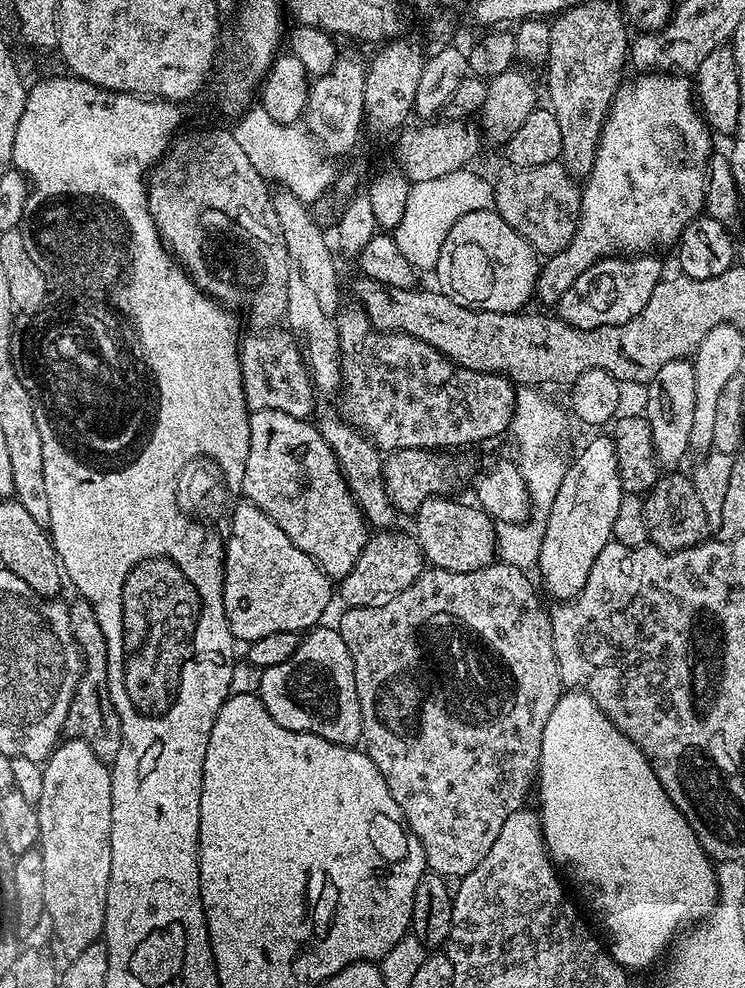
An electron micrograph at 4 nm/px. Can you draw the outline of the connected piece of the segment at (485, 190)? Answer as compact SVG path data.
M472 170L451 172L442 178L430 178L430 182L418 182L409 187L406 210L402 214L402 222L398 222L394 229L394 239L406 262L410 262L417 273L431 273L438 266L442 242L446 242L446 234L450 234L458 218L478 210L491 212L496 207L493 181L468 171Z

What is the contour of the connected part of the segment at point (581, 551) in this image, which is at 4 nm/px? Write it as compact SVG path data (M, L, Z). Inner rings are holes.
M611 435L596 436L573 460L571 457L564 470L562 486L558 486L558 494L554 497L554 506L550 506L538 573L542 588L544 583L543 591L548 591L553 601L570 601L578 595L582 586L586 586L594 558L598 558L604 547L613 543L614 517L618 515L618 506L622 506L624 495L618 474L616 441Z

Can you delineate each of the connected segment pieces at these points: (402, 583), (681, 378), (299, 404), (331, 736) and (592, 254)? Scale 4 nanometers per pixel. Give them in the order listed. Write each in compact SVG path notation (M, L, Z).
M382 530L377 534L369 535L366 546L362 550L362 554L358 558L358 562L354 562L354 566L350 570L350 574L346 574L343 580L338 584L338 596L344 599L342 602L344 608L379 608L381 604L390 596L396 596L402 590L406 590L406 586L410 586L419 578L420 573L425 571L426 561L423 552L420 551L420 543L417 542L415 535L404 532L396 532L397 530Z
M685 358L666 362L658 374L647 383L648 393L643 416L650 422L650 434L654 438L656 463L664 470L681 467L684 455L693 447L690 429L694 427L694 366Z
M268 330L263 334L248 334L239 341L242 390L249 413L258 410L282 410L299 420L308 420L312 412L314 389L304 362L304 353L291 331Z
M317 626L301 639L296 652L279 666L270 666L259 673L260 701L266 706L270 718L278 722L278 726L286 726L286 730L318 734L335 744L356 746L362 740L362 714L358 702L358 690L354 682L354 662L350 658L350 650L346 650L346 642L342 642L339 631L335 627Z
M640 74L637 77L637 80L632 80L629 84L627 82L621 83L617 87L616 95L612 97L612 103L608 106L608 116L604 119L604 125L602 126L594 166L588 171L587 177L582 184L580 226L577 228L574 238L561 252L557 252L555 256L547 257L540 265L534 296L537 301L540 299L542 303L548 304L548 306L556 305L562 298L562 294L566 294L566 290L570 290L570 286L574 282L574 278L578 278L578 274L582 274L590 265L597 264L606 256L652 254L657 251L656 244L661 244L664 248L668 248L672 244L673 247L679 241L682 230L686 230L688 223L695 220L697 216L705 211L704 199L708 193L708 174L710 161L714 155L714 149L712 149L714 136L699 111L688 112L688 103L693 103L694 100L693 81L684 74Z

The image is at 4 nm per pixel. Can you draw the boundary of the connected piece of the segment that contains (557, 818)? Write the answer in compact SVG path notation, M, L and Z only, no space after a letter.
M565 691L550 713L546 730L542 730L538 792L539 788L544 847L557 869L565 868L572 875L581 898L600 923L599 931L614 962L628 970L650 967L669 951L681 929L711 912L718 895L713 861L690 830L682 810L662 790L646 754L610 722L586 692Z

